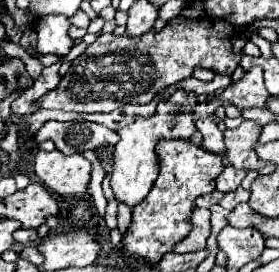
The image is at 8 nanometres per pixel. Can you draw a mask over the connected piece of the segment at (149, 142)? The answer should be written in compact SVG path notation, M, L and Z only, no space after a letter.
M175 89L169 97L161 97L157 111L151 117L135 117L135 121L117 131L121 137L115 145L115 165L111 175L111 189L115 199L135 207L151 189L153 179L157 177L157 155L155 145L159 139L191 139L197 131L193 121L193 107L197 105L197 95L187 89Z

